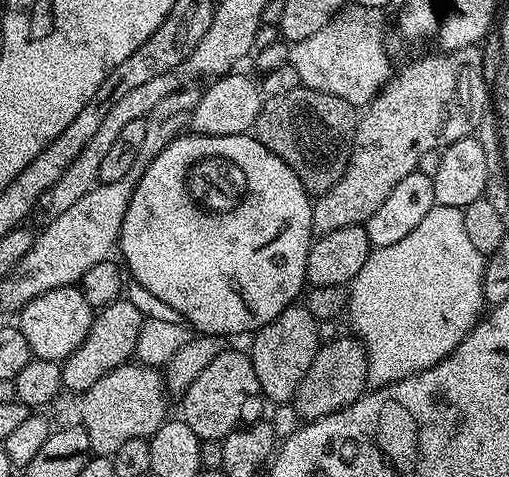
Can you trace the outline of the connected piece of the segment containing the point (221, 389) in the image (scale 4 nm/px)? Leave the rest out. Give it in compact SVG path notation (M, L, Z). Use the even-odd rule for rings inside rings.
M222 348L206 369L199 374L199 379L187 387L187 391L180 394L180 420L195 431L195 435L202 441L221 441L228 433L242 428L243 423L262 420L261 405L263 398L259 387L259 378L255 376L253 360L248 352L240 353L237 349Z

